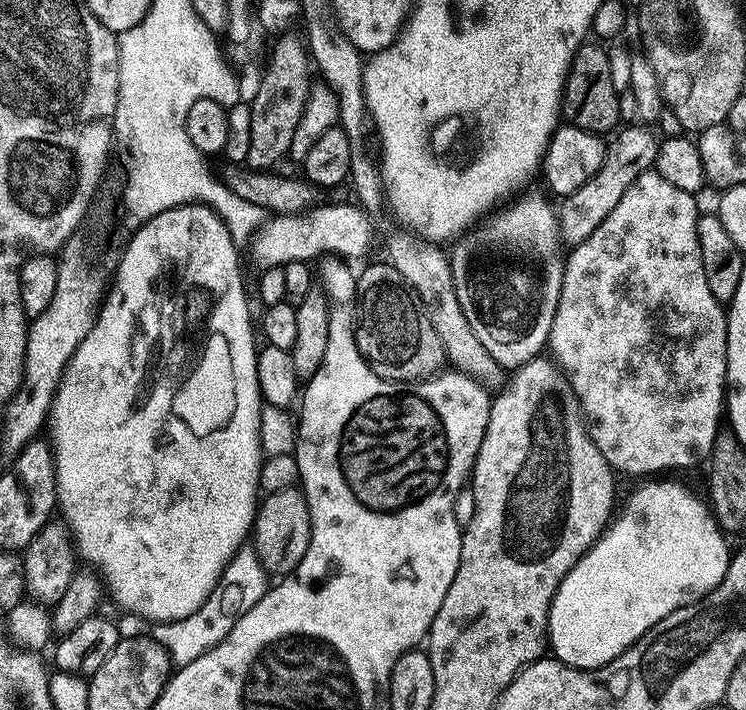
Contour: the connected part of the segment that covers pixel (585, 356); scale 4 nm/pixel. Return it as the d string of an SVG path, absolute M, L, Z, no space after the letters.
M693 196L688 200L688 208L684 208L684 204L676 204L676 208L668 208L668 204L621 204L614 206L614 210L610 210L610 214L602 222L602 226L598 226L598 230L594 230L590 234L592 240L586 238L581 244L575 245L567 253L566 263L564 266L564 281L562 282L562 294L558 302L558 310L554 314L554 322L550 326L550 334L548 335L547 347L552 348L551 355L554 357L564 375L568 377L569 382L572 384L572 392L580 399L580 406L584 410L584 415L587 417L590 424L590 431L594 442L598 446L598 450L602 450L602 458L606 458L606 462L617 473L633 472L636 476L647 477L649 474L672 474L675 468L692 468L695 464L700 464L709 459L712 454L712 447L716 441L717 432L722 428L722 413L726 408L726 381L728 378L728 318L726 315L725 305L718 298L714 298L714 293L710 291L710 286L706 282L706 270L702 270L702 258L698 250L698 238L696 237L696 218L698 215L698 200Z

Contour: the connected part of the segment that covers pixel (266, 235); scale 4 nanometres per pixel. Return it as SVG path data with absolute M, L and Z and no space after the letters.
M355 203L330 204L326 208L318 206L308 213L298 216L277 216L273 215L272 220L263 225L256 233L250 244L250 253L254 259L264 268L278 268L289 264L291 260L303 260L305 262L315 261L327 255L343 258L345 261L353 262L359 256L364 256L368 252L368 247L372 244L372 224L368 221L369 213Z

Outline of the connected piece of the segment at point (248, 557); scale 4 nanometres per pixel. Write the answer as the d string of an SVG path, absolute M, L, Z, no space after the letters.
M241 546L233 553L228 565L224 567L224 572L216 581L210 598L206 598L206 602L197 612L181 620L157 623L153 627L156 629L151 630L150 636L165 649L169 661L173 665L179 666L194 662L194 658L206 654L206 650L210 650L215 644L222 642L222 638L226 638L226 634L230 634L234 622L238 622L238 618L242 618L242 614L246 614L246 610L253 608L264 597L269 587L269 573L265 571L255 548Z

